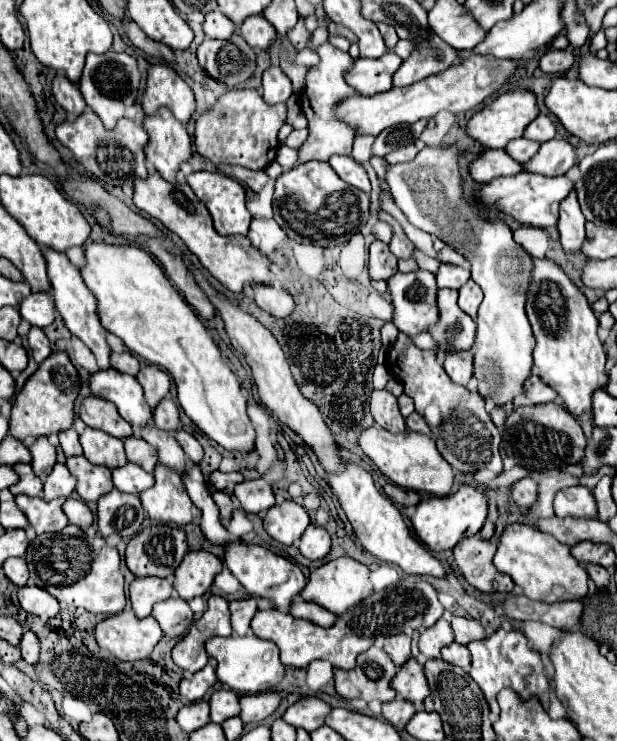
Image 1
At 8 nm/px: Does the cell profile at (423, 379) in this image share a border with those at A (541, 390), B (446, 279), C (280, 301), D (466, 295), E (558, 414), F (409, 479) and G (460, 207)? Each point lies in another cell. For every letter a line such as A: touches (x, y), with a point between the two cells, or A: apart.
A: apart
B: apart
C: apart
D: apart
E: touches (499, 435)
F: touches (436, 445)
G: touches (480, 393)

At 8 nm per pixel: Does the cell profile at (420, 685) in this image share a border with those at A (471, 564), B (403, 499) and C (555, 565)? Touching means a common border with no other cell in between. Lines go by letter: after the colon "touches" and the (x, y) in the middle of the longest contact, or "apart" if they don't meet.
A: apart
B: apart
C: apart

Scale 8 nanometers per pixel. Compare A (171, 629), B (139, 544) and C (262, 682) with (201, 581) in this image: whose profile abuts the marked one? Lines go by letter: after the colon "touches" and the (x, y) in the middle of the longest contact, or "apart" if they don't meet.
A: touches (181, 597)
B: touches (178, 564)
C: apart

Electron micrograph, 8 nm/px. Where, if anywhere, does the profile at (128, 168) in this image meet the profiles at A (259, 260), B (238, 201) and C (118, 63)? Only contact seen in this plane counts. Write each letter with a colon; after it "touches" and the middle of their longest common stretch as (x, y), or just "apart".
A: touches (141, 178)
B: apart
C: touches (102, 120)

